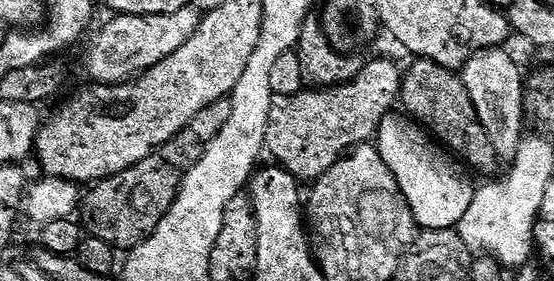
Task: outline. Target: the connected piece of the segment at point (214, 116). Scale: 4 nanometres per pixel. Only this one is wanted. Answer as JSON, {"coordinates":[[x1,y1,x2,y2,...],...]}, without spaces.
{"coordinates":[[229,98,212,101,212,105,208,105,208,109,200,109,200,113,196,118,179,135,169,139,165,145,159,147,157,151,152,152,148,157,144,157,144,161,124,169,124,173,116,173,107,179,98,180,87,190,90,191,87,195,85,192,80,203,80,215,84,220,85,230,93,238,108,241,115,249,139,247,157,229,160,221,164,221,168,209,178,199,178,191,182,187,182,182,186,180,187,173,197,165,200,157,204,157,207,145,217,137,220,129,224,129,228,117,232,117,232,105]]}

